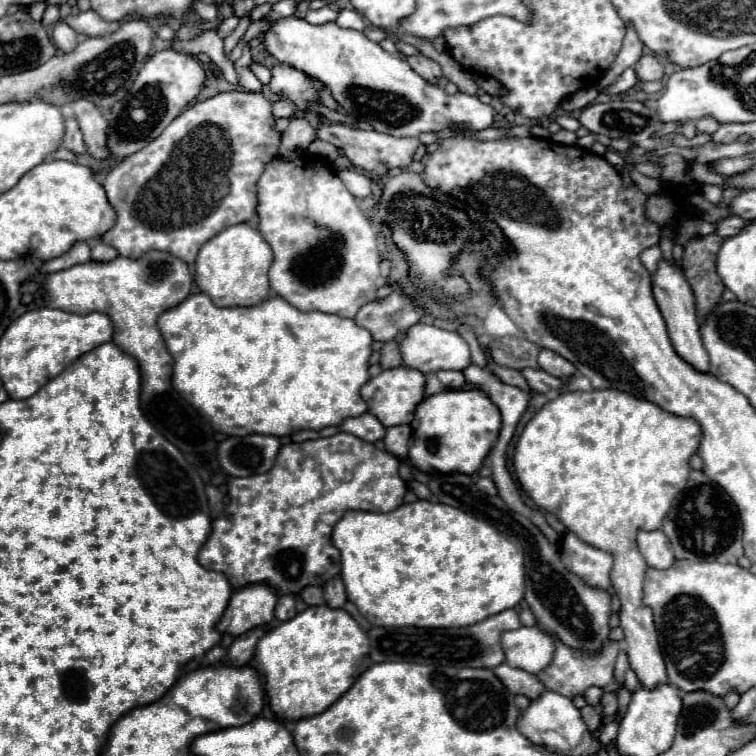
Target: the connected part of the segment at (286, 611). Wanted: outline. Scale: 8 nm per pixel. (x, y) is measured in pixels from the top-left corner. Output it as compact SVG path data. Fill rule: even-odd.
M279 598L277 608L275 608L275 618L277 622L287 622L295 616L295 598Z

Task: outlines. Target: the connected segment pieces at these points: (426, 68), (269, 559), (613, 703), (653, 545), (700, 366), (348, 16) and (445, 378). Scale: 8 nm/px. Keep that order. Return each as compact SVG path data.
M421 54L421 56L409 56L407 62L409 62L409 66L411 66L421 78L425 78L425 80L429 80L429 82L433 82L433 84L439 82L439 78L441 78L441 68L439 68L439 64L433 62L431 58L427 58L427 56Z
M337 432L329 438L307 440L301 444L285 444L279 450L275 466L265 474L247 478L227 478L231 500L221 516L213 520L213 532L199 550L199 564L205 570L217 570L225 574L233 590L241 590L249 584L265 584L277 592L277 596L299 596L307 586L325 586L339 576L339 550L331 546L333 526L347 510L365 512L389 512L403 504L407 486L399 476L399 460L379 450L375 444L345 432Z
M607 690L603 694L603 698L601 698L601 704L603 704L603 710L605 710L603 724L607 724L607 722L611 722L611 716L617 712L617 696L615 696L615 692Z
M641 530L637 534L637 546L649 568L667 570L675 562L673 550L669 546L669 538L665 538L665 534L661 530L653 530L653 532Z
M661 258L651 282L653 282L651 284L653 286L653 296L655 296L655 302L659 306L659 312L665 318L667 332L669 332L669 338L673 342L673 348L677 350L677 354L685 362L689 362L691 366L695 366L701 372L707 372L709 370L709 356L707 356L707 350L705 350L701 334L699 334L699 322L697 322L697 316L695 316L695 298L693 298L691 286L689 286L683 270L675 262L669 262L669 260Z
M341 10L337 24L341 28L351 28L351 30L359 30L359 32L365 30L365 20L357 10Z
M437 372L435 374L439 378L439 382L445 386L445 388L453 388L453 390L459 390L465 386L465 374L463 372Z

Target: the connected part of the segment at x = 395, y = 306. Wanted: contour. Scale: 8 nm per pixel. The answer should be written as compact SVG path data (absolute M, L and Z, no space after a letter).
M393 292L391 296L365 304L355 322L361 328L367 328L375 342L391 342L399 332L407 332L409 326L417 324L421 310L417 310L407 296Z

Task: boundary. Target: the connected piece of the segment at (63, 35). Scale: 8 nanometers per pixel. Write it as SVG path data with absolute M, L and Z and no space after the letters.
M57 22L53 28L53 42L59 50L71 52L77 46L77 32L67 22Z

